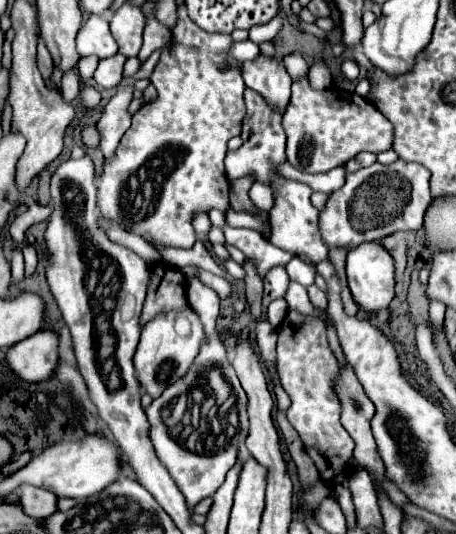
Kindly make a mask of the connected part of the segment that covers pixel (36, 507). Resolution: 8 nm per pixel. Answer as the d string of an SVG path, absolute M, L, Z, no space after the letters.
M22 484L22 486L18 486L16 496L18 496L18 502L28 516L48 518L58 510L58 496L44 490L44 488Z

